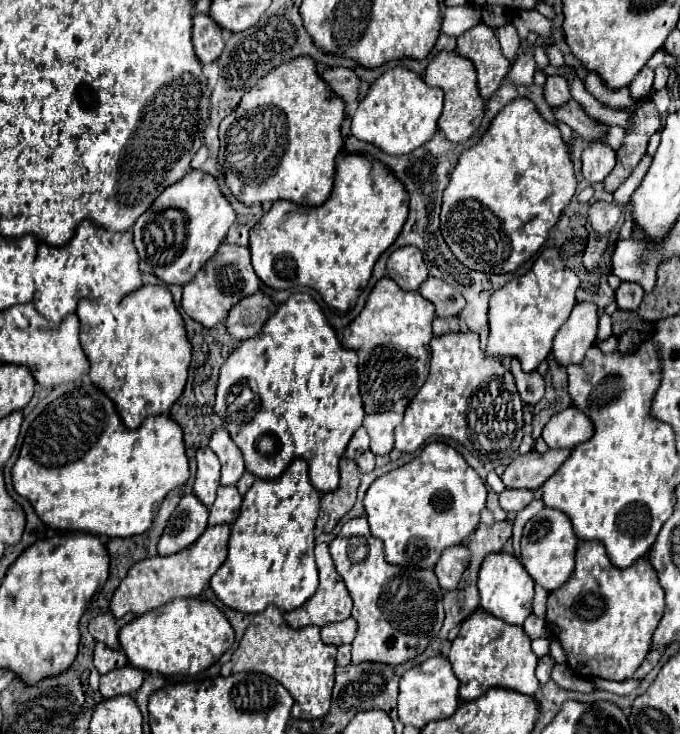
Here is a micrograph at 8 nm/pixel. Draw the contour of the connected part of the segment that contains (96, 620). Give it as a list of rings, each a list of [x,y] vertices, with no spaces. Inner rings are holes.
[[[108,612],[108,614],[98,614],[98,616],[94,616],[94,618],[90,620],[88,630],[92,632],[94,640],[104,642],[104,644],[108,644],[110,648],[120,650],[118,632],[120,632],[120,628],[122,628],[124,624],[128,624],[134,616],[136,616],[136,614],[132,614],[132,612],[126,614],[126,616],[122,616],[122,618],[114,618],[110,612]]]

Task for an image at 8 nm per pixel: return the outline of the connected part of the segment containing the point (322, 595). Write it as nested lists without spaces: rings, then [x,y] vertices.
[[[328,544],[316,546],[316,564],[320,570],[320,586],[316,594],[292,612],[284,612],[284,620],[292,628],[304,626],[326,626],[332,622],[342,622],[350,616],[352,598],[340,580]]]

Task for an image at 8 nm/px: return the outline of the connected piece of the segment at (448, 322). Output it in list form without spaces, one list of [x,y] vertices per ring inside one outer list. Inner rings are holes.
[[[434,318],[434,336],[446,334],[446,332],[458,332],[460,324],[458,318]]]

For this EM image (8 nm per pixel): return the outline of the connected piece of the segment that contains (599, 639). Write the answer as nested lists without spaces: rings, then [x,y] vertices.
[[[598,540],[580,542],[576,550],[576,570],[568,578],[568,584],[560,586],[556,592],[548,594],[546,602],[546,624],[550,632],[560,640],[568,666],[586,678],[606,678],[624,682],[634,676],[646,654],[650,652],[652,634],[660,616],[664,614],[664,592],[656,580],[656,570],[648,564],[646,558],[640,558],[626,570],[618,570],[606,556],[604,544]]]

